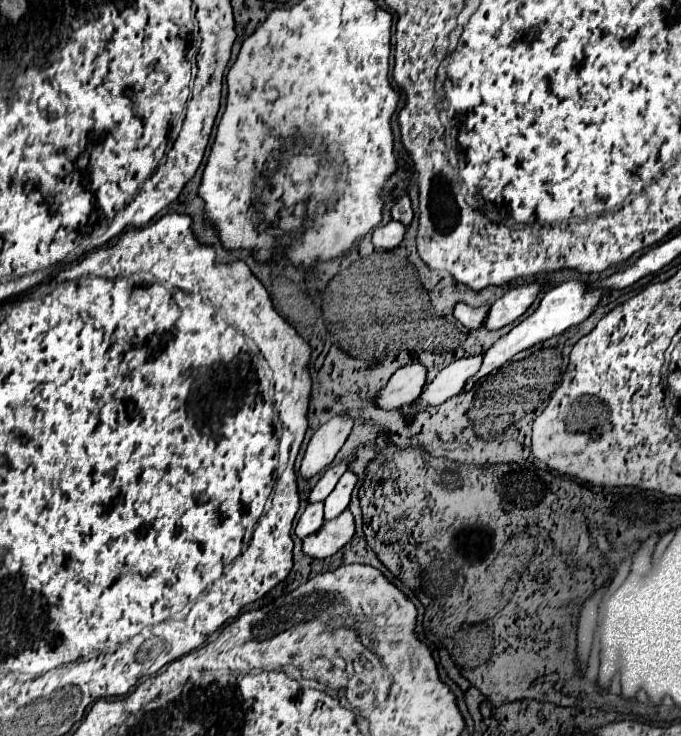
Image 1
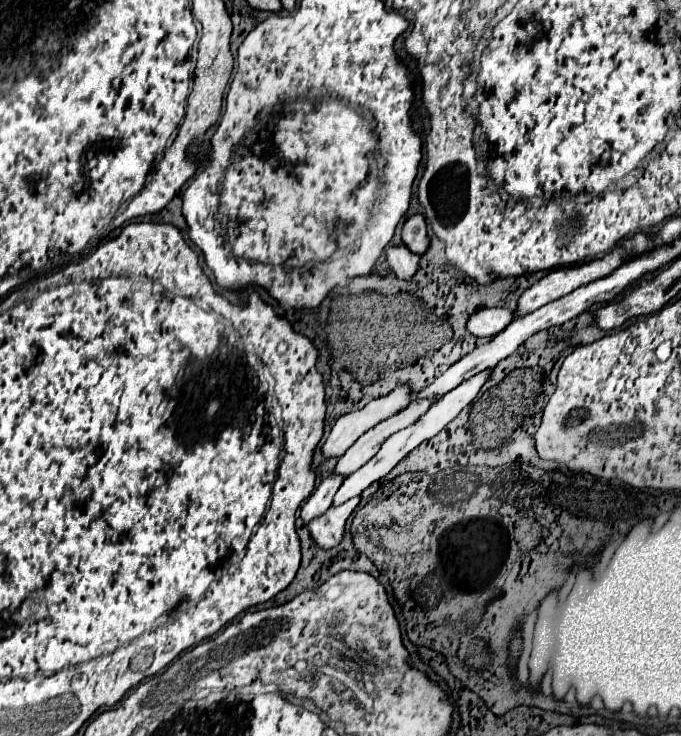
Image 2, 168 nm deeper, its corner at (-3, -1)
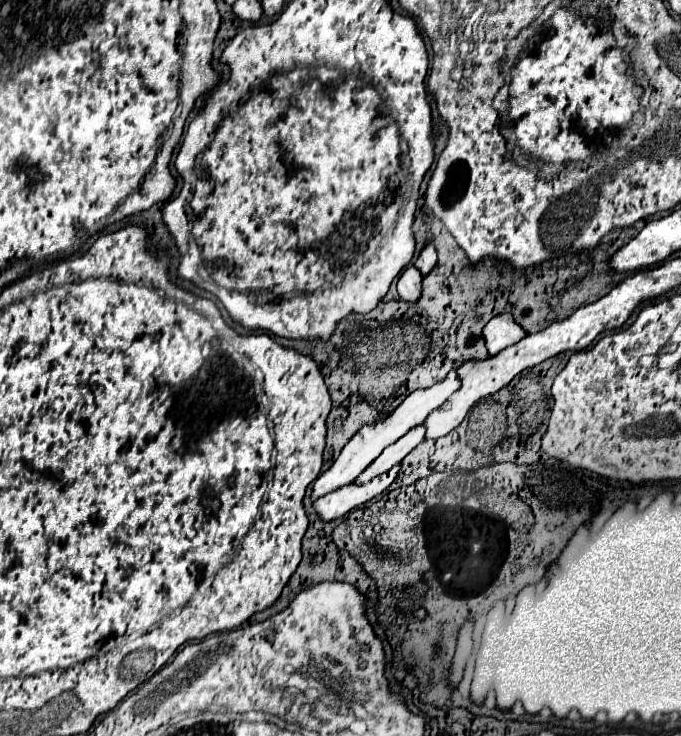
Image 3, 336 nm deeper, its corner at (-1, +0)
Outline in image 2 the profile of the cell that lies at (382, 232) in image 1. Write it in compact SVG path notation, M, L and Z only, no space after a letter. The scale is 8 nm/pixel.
M406 244L388 246L386 258L388 258L388 262L390 262L392 272L394 272L398 278L408 280L408 278L414 276L414 272L418 270L418 260L420 260L420 256L416 256L414 252L410 252L410 248L406 248Z

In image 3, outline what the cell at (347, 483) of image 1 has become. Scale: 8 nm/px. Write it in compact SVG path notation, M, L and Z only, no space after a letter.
M414 427L412 431L408 431L402 439L398 439L396 443L392 443L390 447L386 447L382 451L382 455L366 469L362 471L362 475L358 475L358 483L368 483L374 475L380 475L380 473L386 473L390 467L394 467L396 463L400 463L418 443L424 441L424 427Z

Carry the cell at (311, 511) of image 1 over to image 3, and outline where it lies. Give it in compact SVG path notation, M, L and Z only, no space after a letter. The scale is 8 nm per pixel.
M450 371L448 377L442 381L442 383L436 383L434 387L430 389L420 389L420 391L414 391L412 395L406 397L406 401L392 413L388 415L384 421L378 421L378 423L372 423L372 425L364 425L356 435L354 439L350 439L350 443L342 449L342 453L338 455L338 459L332 463L330 469L326 469L314 483L314 491L312 491L312 499L318 499L350 481L354 481L380 453L382 449L386 449L390 443L394 443L396 439L400 439L402 435L406 435L406 431L410 431L412 427L420 425L422 419L426 419L426 415L430 411L434 411L436 407L440 407L446 397L450 397L454 391L458 391L460 387L460 379L456 375L456 371Z

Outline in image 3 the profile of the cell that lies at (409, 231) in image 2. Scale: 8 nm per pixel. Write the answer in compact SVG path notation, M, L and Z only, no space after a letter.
M428 243L428 245L422 249L420 257L416 259L414 267L416 267L424 277L426 277L426 275L436 267L436 261L438 261L438 257L436 257L436 249L434 249L432 243Z

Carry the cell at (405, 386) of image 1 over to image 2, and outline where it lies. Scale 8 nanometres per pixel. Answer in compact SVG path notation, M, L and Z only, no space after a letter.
M400 384L392 392L368 402L364 408L352 410L348 414L340 416L322 446L322 456L324 458L340 458L366 430L370 430L378 422L408 408L412 394L414 392L412 392L410 384Z

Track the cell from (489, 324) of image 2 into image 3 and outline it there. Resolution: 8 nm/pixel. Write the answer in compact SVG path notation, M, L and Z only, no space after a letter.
M502 313L502 315L496 315L494 319L490 319L490 323L486 323L482 333L484 333L490 355L500 353L508 345L514 345L516 341L524 339L524 335L526 335L526 331L522 327L518 327L518 323L514 323L514 317L508 313Z

